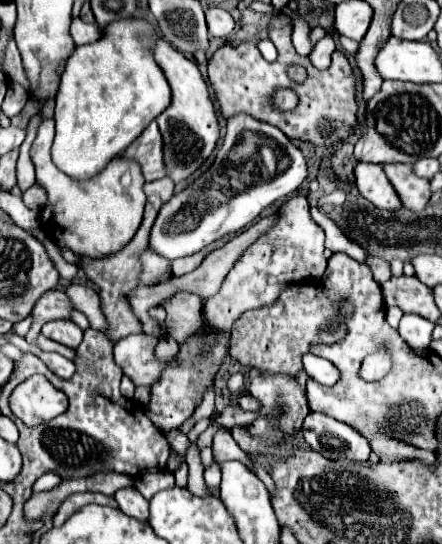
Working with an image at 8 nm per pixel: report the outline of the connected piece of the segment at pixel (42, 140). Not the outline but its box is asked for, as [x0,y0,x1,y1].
[31,119,145,257]

